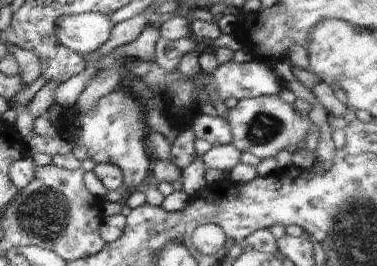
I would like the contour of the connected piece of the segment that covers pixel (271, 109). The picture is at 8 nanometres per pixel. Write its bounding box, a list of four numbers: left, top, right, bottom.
[228,95,313,159]

